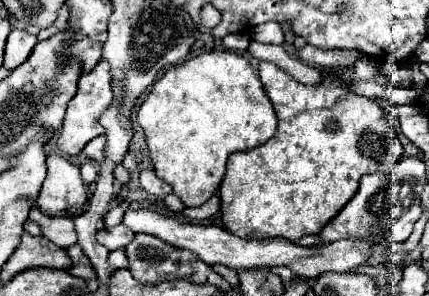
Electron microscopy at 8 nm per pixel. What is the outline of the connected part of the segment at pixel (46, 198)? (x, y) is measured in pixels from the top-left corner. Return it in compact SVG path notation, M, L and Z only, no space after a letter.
M47 144L47 178L37 196L37 206L49 216L71 216L69 208L83 208L87 202L87 190L79 174L79 166L59 156L57 150Z

